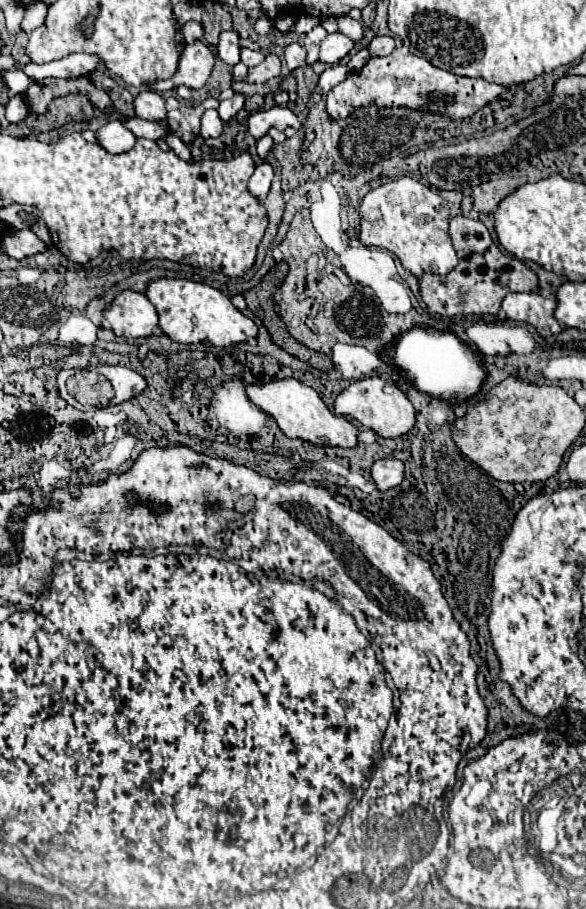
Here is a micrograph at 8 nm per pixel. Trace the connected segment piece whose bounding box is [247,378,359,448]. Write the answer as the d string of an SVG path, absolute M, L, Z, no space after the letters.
M295 378L275 380L267 384L251 384L247 386L247 396L253 404L257 404L261 410L265 410L275 418L275 422L279 424L281 432L287 438L299 438L317 446L339 446L339 448L357 446L359 430L351 422L335 416L313 388L301 384Z

